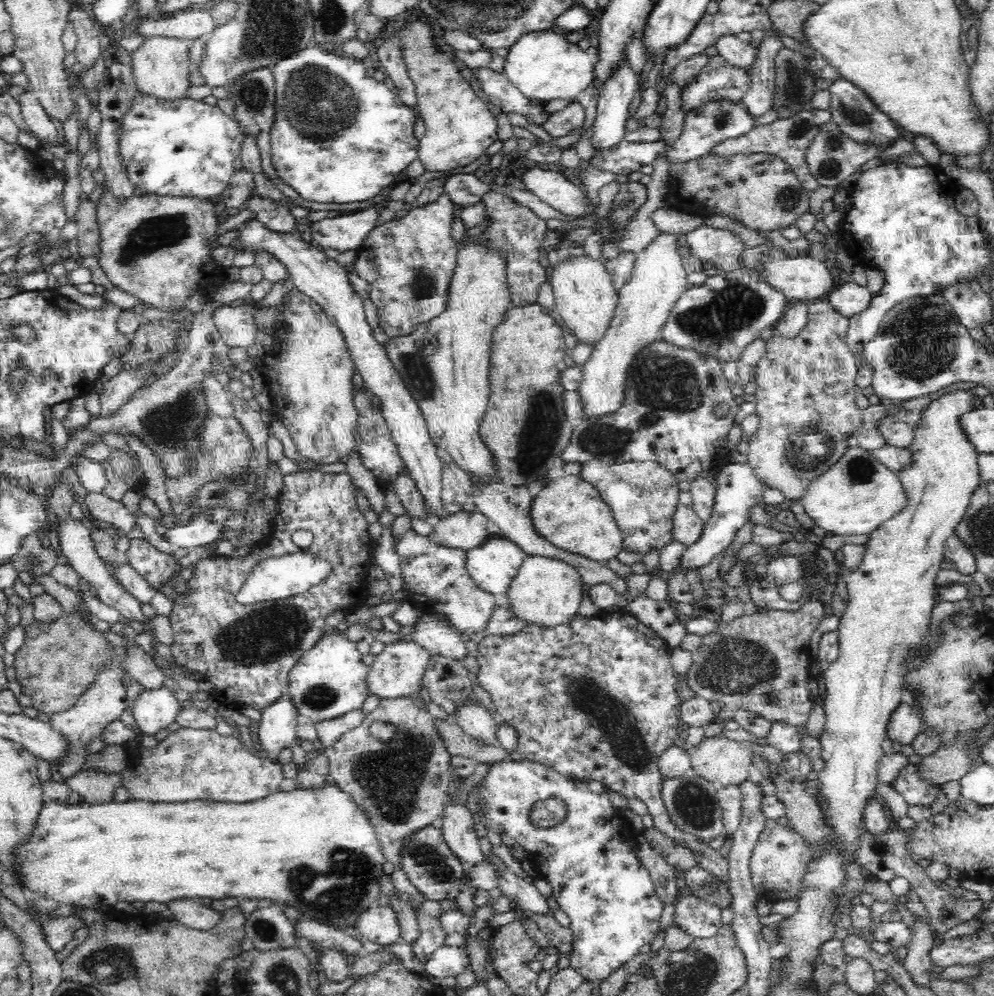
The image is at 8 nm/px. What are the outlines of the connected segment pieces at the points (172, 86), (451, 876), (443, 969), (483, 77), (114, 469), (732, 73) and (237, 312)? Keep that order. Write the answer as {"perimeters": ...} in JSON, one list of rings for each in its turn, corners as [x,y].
{"perimeters":[[[[150,36],[134,52],[130,52],[125,57],[133,70],[138,91],[150,93],[162,99],[185,97],[185,91],[191,86],[189,83],[190,70],[188,70],[191,63],[186,41],[186,39],[168,36]]],[[[432,825],[427,826],[410,837],[407,844],[409,845],[403,852],[403,870],[412,884],[428,900],[436,900],[436,902],[450,900],[454,903],[464,886],[468,866],[450,850],[448,843],[444,840],[443,830]]],[[[442,946],[428,956],[423,963],[424,970],[428,974],[441,980],[447,977],[457,977],[469,962],[463,946]]],[[[490,68],[473,69],[471,73],[479,76],[486,97],[504,114],[520,114],[530,124],[536,124],[536,126],[542,126],[551,115],[544,110],[542,104],[534,104],[523,96],[522,92],[519,92],[502,74]]],[[[110,447],[112,452],[102,463],[107,478],[103,494],[114,501],[122,501],[129,490],[144,494],[147,480],[136,453],[130,449]]],[[[721,55],[714,56],[702,68],[696,84],[690,84],[690,88],[686,88],[681,101],[685,108],[698,106],[705,99],[719,97],[740,101],[749,88],[749,81],[749,76],[728,66]]],[[[257,303],[239,307],[226,305],[216,314],[212,324],[219,330],[229,348],[232,346],[250,347],[254,343],[253,314],[259,309]]]]}

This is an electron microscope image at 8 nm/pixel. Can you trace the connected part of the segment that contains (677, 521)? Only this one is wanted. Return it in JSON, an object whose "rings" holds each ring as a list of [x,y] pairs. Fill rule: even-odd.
{"rings":[[[680,504],[676,514],[674,514],[674,534],[673,539],[680,542],[682,546],[690,548],[698,544],[700,538],[704,536],[706,522],[701,520],[691,507]]]}

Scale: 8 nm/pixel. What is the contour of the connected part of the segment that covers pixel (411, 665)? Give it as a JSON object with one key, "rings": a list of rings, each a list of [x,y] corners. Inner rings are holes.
{"rings":[[[413,640],[386,645],[384,650],[375,656],[375,661],[366,675],[365,685],[368,696],[376,696],[378,700],[383,701],[410,694],[422,682],[424,668],[429,658],[429,652]]]}

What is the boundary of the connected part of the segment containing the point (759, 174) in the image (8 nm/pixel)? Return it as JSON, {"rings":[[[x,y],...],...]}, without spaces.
{"rings":[[[738,154],[726,158],[702,156],[688,164],[669,166],[670,186],[676,196],[698,201],[710,214],[733,215],[752,229],[763,231],[785,228],[809,209],[809,198],[800,187],[797,174],[790,164],[772,154]]]}

